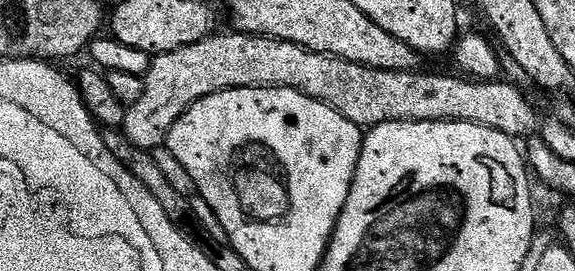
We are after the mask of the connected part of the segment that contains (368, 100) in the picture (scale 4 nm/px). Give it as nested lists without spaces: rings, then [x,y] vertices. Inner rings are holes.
[[[219,33],[213,38],[205,38],[200,40],[200,44],[192,44],[176,52],[159,54],[151,61],[142,80],[144,93],[140,95],[140,100],[136,100],[136,104],[129,106],[124,124],[120,128],[126,135],[126,141],[131,142],[136,148],[151,152],[165,147],[170,137],[170,129],[192,104],[213,94],[240,88],[295,90],[307,94],[317,102],[328,104],[336,112],[340,112],[340,116],[352,120],[363,128],[379,126],[385,122],[475,122],[496,132],[504,132],[515,140],[522,140],[522,137],[525,139],[533,135],[540,126],[540,117],[538,118],[537,112],[534,111],[533,104],[516,87],[509,86],[514,85],[509,81],[506,83],[502,82],[503,80],[471,80],[466,76],[453,78],[450,74],[373,70],[370,66],[334,58],[331,54],[317,54],[304,46],[297,46],[284,40],[258,38],[254,34],[229,33]]]

